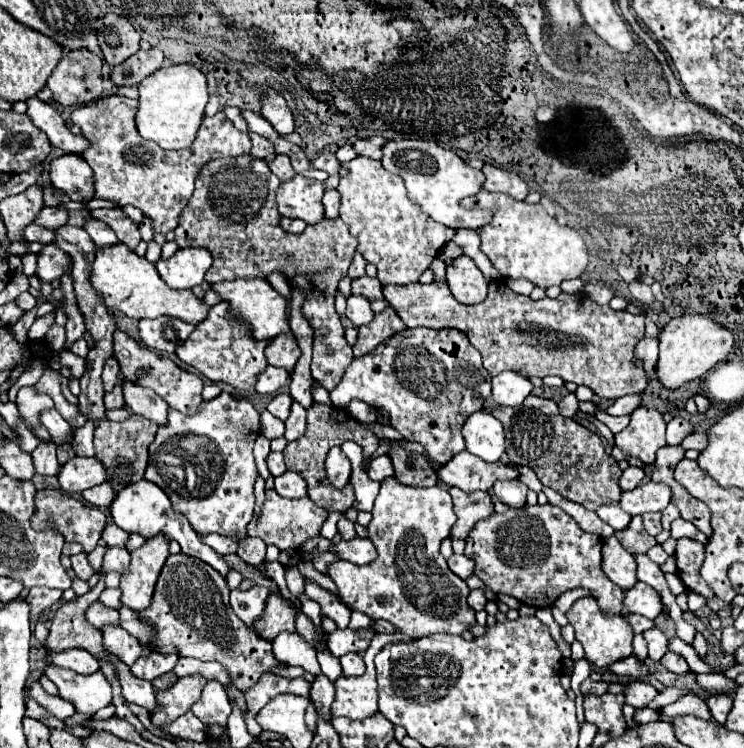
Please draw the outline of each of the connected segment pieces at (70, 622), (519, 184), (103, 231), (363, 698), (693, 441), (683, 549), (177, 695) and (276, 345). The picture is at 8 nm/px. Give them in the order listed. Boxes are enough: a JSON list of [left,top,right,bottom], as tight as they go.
[[41,572,145,732],[483,164,529,200],[83,220,117,248],[333,633,412,720],[681,432,709,450],[675,538,713,598],[151,674,207,726],[267,332,301,372]]

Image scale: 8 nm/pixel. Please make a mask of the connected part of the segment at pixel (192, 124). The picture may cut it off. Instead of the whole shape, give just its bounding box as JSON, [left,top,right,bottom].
[137,64,209,150]

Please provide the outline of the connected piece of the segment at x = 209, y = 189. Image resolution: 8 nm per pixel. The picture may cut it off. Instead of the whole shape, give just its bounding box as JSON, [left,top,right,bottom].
[175,154,357,390]

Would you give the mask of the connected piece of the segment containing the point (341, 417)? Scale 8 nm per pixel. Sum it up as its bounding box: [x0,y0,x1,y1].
[283,404,379,512]

